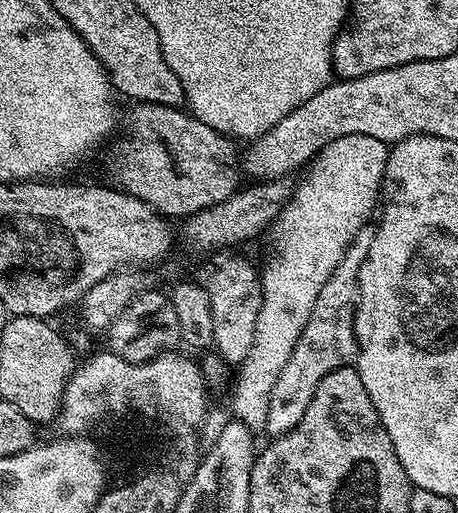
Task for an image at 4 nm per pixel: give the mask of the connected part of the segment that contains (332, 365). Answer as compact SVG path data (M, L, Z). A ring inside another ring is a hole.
M369 222L350 242L350 246L342 254L342 262L334 266L334 274L322 286L318 299L314 302L314 310L310 310L310 322L302 330L294 350L290 350L290 358L286 366L282 366L282 374L278 374L278 382L274 382L274 390L270 390L270 411L266 414L263 431L275 438L294 430L298 422L302 422L302 414L306 414L306 406L310 406L310 398L314 398L314 390L318 390L318 382L339 368L346 368L356 363L360 347L356 341L356 301L360 290L360 271L362 262L370 254L370 242L374 242L376 224Z

